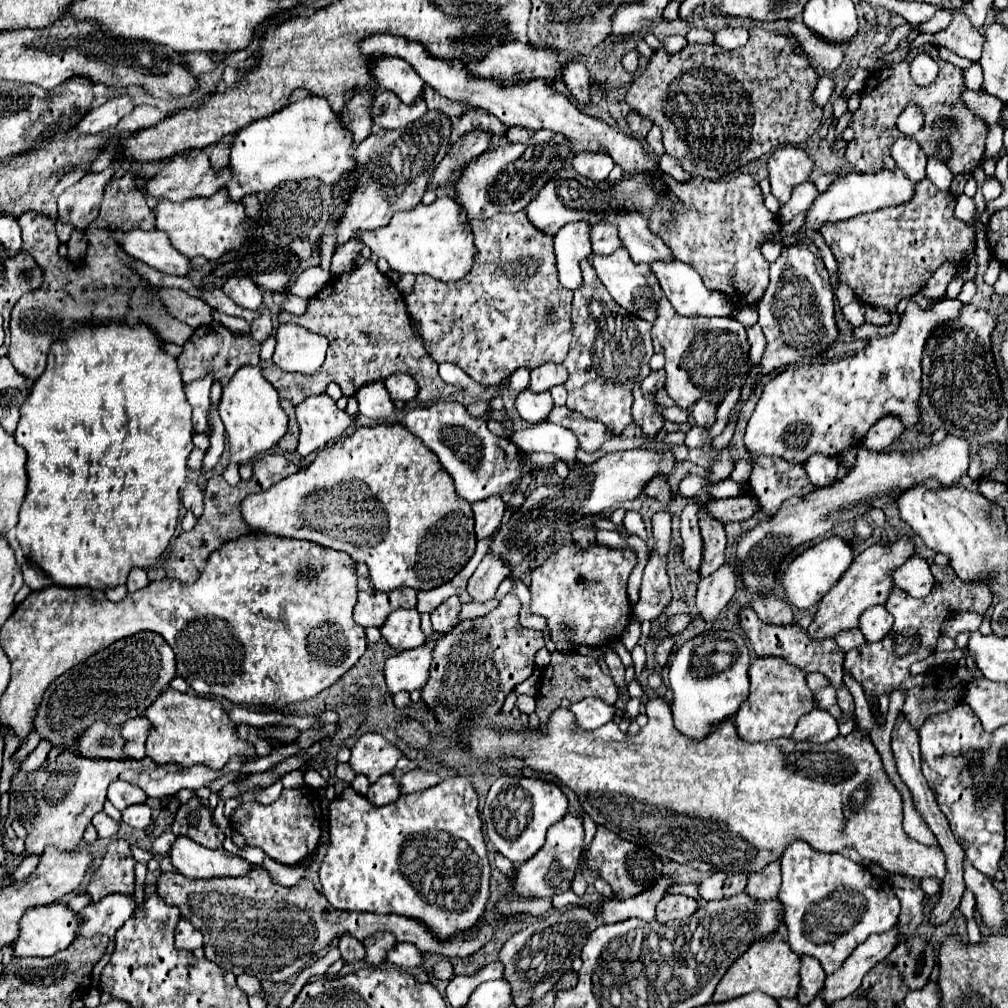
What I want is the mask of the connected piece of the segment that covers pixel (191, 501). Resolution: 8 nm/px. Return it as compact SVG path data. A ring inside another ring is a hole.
M191 482L183 488L183 498L181 500L183 500L183 506L187 510L191 510L195 516L201 516L201 512L203 512L203 492L195 482Z

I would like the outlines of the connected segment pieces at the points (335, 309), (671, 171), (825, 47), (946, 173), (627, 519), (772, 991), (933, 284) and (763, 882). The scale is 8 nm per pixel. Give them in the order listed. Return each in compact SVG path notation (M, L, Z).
M361 254L357 256L355 266L349 274L331 278L309 300L307 312L303 316L295 316L283 310L277 318L279 324L293 322L303 328L311 328L313 332L319 332L329 340L329 350L323 366L309 376L283 372L275 364L269 364L261 370L263 378L271 382L279 392L279 398L293 402L295 406L301 404L307 396L323 394L329 382L339 384L343 396L353 396L357 388L361 388L361 384L385 380L397 372L413 376L419 390L425 390L425 404L453 398L463 390L459 384L447 384L439 378L437 362L431 360L413 332L403 294L397 290L395 282L391 282L377 270L371 258L363 258Z
M663 154L661 156L661 160L659 160L659 168L661 170L665 170L669 176L673 176L675 180L685 180L689 174L677 164L677 160L673 160L673 158L669 158L667 154Z
M791 22L791 32L797 38L799 46L825 70L835 70L843 60L843 46L833 48L833 44L825 44L825 40L817 40L813 32L809 32L803 24Z
M937 158L927 160L926 176L939 190L949 190L951 180L953 180L951 170L943 162L939 162Z
M633 510L625 512L623 524L625 524L625 528L627 528L629 534L635 534L635 536L639 536L639 538L643 538L643 540L647 538L647 530L645 530L645 524L643 524L639 512L633 512Z
M773 938L761 940L761 944L753 944L753 948L749 948L749 952L745 952L745 956L741 956L739 960L735 960L735 964L725 972L721 984L717 984L715 988L711 1002L725 1002L749 994L753 990L761 990L775 1000L793 998L799 990L799 976L797 976L799 964L801 956L797 956L785 940L773 940Z
M951 260L951 262L943 262L941 268L929 278L929 282L925 284L925 288L919 292L921 296L929 298L929 300L939 300L941 296L945 296L945 290L947 290L947 284L953 280L953 276L957 274L957 262Z
M779 860L765 866L761 872L755 872L749 876L749 896L757 896L757 900L773 900L777 898L781 888L781 872L779 872Z

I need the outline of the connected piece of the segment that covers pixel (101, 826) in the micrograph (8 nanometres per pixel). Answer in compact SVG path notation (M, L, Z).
M99 812L93 816L91 824L95 826L99 838L113 838L119 832L119 822L111 820L109 816L105 816L105 812Z

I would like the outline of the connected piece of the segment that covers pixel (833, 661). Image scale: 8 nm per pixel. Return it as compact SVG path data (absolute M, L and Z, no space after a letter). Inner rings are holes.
M745 606L741 608L739 612L739 626L743 628L743 632L747 634L747 638L751 640L753 644L753 650L757 656L777 656L777 658L783 658L785 662L801 668L803 672L821 672L825 674L829 680L831 680L831 686L833 688L841 688L843 682L841 682L841 670L843 670L843 658L845 654L839 650L839 646L835 644L833 638L825 638L825 640L811 640L807 636L807 630L803 630L797 622L791 622L791 624L779 624L779 626L767 626L763 624L757 614Z

